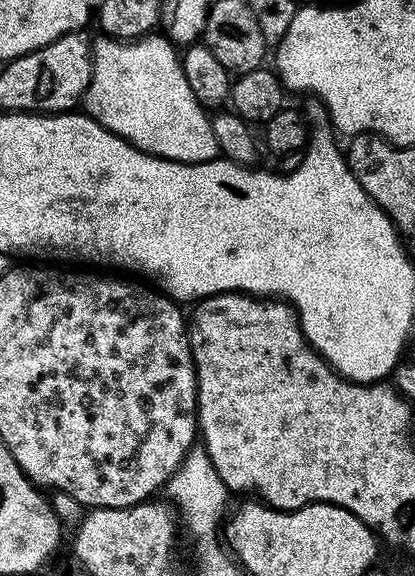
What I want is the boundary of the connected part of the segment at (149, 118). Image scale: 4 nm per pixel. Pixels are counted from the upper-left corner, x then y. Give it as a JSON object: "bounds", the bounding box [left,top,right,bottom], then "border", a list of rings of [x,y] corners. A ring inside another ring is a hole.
{"bounds":[82,34,218,164],"border":[[[149,34],[131,42],[119,38],[95,41],[92,77],[82,101],[83,111],[115,136],[121,136],[151,156],[183,164],[215,160],[218,149],[209,113],[194,98],[194,90],[186,82],[181,57],[172,41],[167,35],[156,35]]]}

